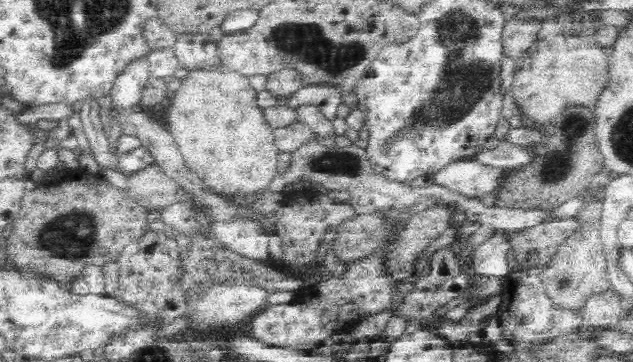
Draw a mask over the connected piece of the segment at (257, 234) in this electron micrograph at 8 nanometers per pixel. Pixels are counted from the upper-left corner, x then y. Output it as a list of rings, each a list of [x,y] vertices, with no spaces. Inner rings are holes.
[[[216,220],[210,227],[210,234],[230,250],[260,261],[270,260],[269,239],[259,220]]]

